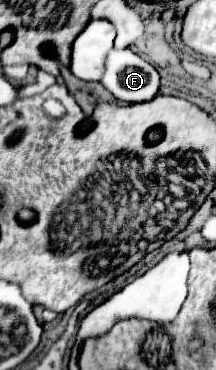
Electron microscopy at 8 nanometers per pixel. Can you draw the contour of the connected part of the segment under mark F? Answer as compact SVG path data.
M111 50L105 58L105 72L99 84L123 102L147 102L159 90L157 70L139 54L125 50Z

